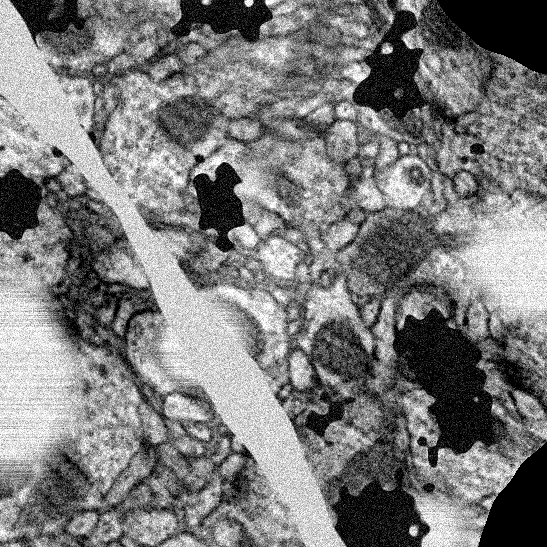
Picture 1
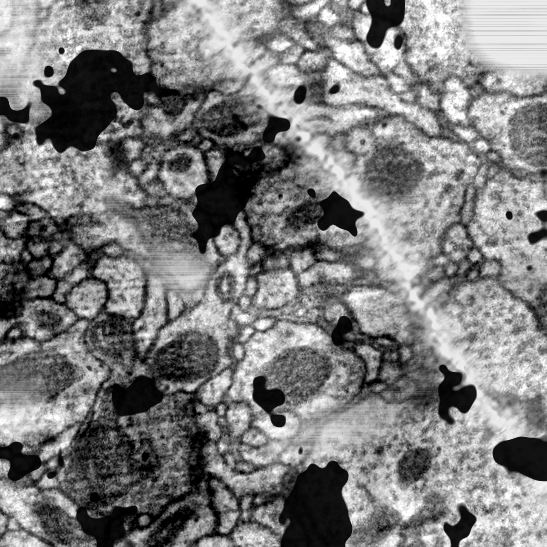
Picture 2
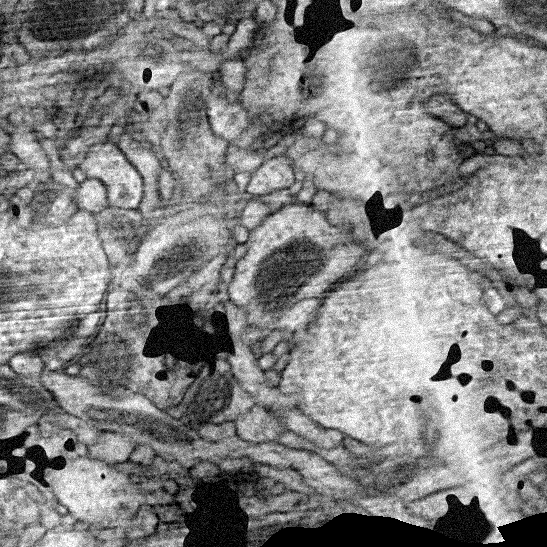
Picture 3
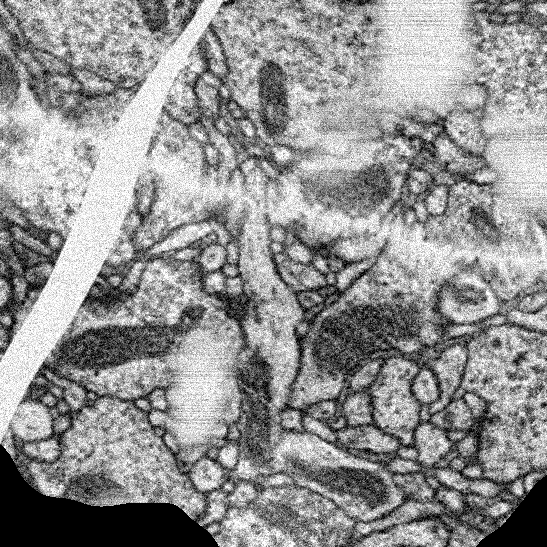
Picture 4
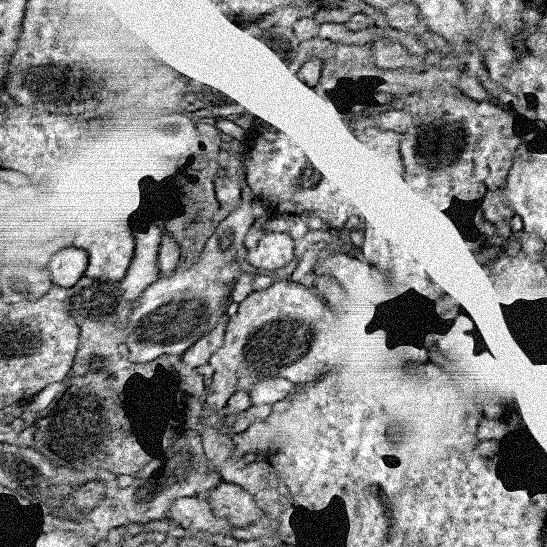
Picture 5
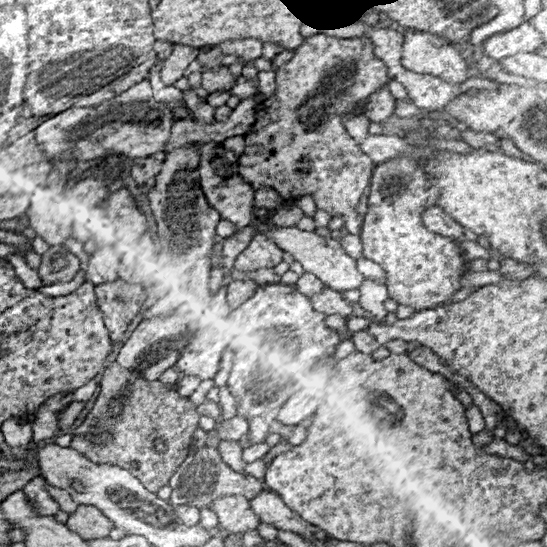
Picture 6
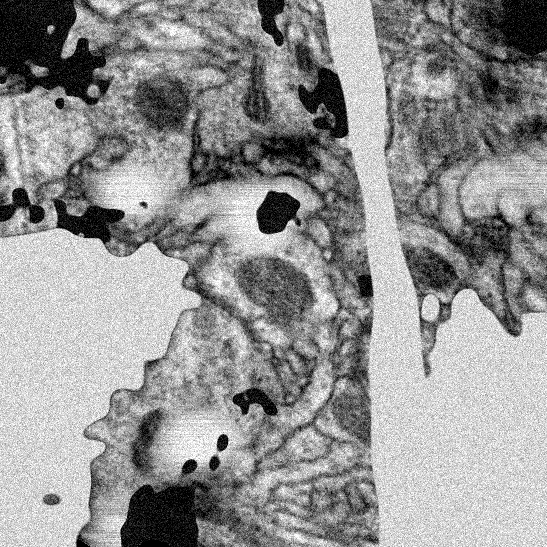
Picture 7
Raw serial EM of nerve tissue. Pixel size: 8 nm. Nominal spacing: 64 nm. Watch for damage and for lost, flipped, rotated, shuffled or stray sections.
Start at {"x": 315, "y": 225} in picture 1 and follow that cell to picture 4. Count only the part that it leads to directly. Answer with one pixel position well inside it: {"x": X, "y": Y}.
{"x": 165, "y": 328}

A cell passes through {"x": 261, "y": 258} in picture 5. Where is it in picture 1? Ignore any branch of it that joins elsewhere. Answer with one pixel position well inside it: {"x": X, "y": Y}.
{"x": 279, "y": 257}

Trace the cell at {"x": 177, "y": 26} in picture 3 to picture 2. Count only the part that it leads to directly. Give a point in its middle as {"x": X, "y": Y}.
{"x": 166, "y": 126}

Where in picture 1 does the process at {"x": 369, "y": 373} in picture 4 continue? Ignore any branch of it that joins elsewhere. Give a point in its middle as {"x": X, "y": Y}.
{"x": 368, "y": 313}

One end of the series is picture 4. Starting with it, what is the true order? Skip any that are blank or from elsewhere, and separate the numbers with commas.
4, 6, 3, 7, 5, 2, 1

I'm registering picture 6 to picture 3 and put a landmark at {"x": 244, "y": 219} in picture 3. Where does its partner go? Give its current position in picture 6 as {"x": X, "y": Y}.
{"x": 226, "y": 295}

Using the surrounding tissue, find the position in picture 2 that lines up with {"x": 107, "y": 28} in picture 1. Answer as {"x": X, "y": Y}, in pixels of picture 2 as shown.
{"x": 503, "y": 117}

